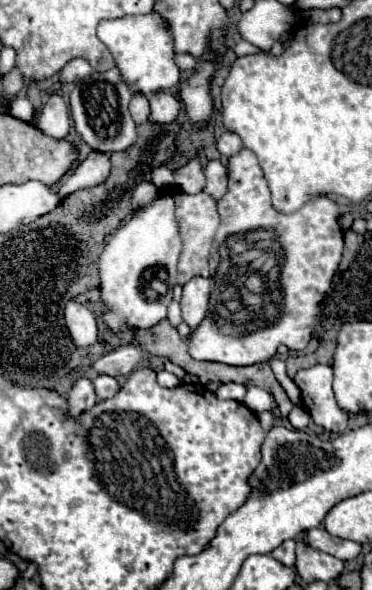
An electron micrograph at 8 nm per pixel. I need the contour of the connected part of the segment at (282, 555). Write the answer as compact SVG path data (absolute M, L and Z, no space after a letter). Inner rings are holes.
M285 540L279 548L275 548L273 558L279 560L285 566L293 566L295 564L295 540Z

